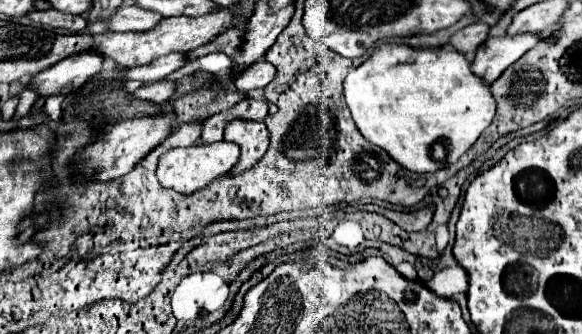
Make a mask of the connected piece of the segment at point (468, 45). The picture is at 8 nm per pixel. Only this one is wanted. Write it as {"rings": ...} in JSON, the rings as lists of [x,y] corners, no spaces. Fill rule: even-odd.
{"rings":[[[474,22],[470,26],[466,26],[464,30],[456,32],[450,38],[450,46],[454,46],[456,50],[464,52],[464,54],[474,54],[478,50],[478,46],[488,38],[490,34],[490,26],[484,22]]]}

